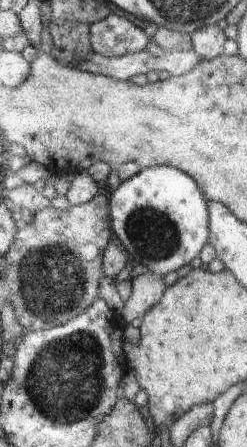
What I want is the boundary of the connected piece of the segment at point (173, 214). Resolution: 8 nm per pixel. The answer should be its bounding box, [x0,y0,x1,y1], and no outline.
[109,166,208,278]

